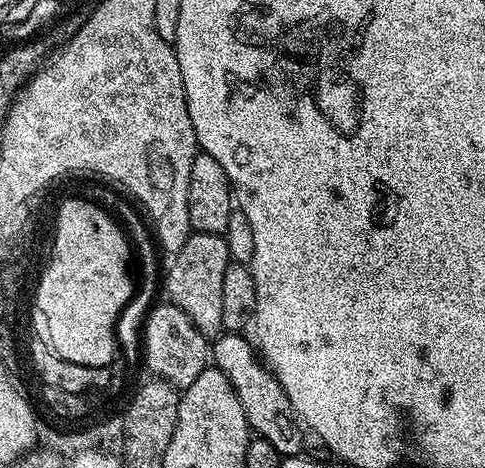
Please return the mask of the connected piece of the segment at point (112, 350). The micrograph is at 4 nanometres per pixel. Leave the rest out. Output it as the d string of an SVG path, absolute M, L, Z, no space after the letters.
M69 196L64 199L64 210L55 210L54 217L60 220L60 241L51 238L50 244L54 247L52 264L43 267L34 295L35 308L48 324L46 340L51 349L70 363L86 363L90 367L111 366L112 360L117 360L116 320L134 297L134 281L128 278L129 238L121 222L97 202L96 205Z

